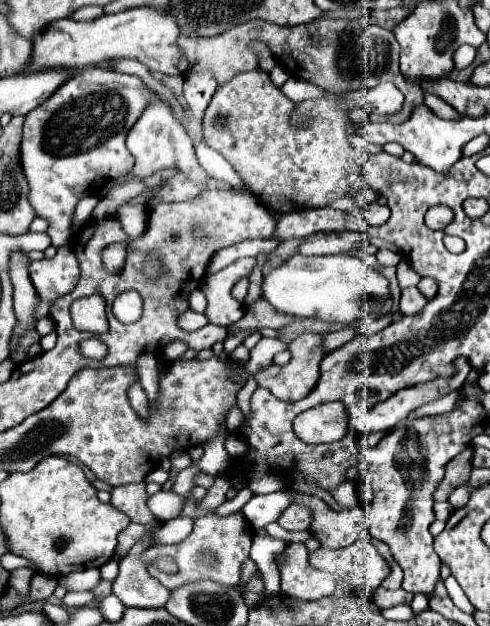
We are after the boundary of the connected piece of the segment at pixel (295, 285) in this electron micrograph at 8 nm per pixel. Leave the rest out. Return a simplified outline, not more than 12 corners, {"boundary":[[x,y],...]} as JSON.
{"boundary":[[294,255],[262,297],[300,319],[392,311],[388,279],[356,255]]}

